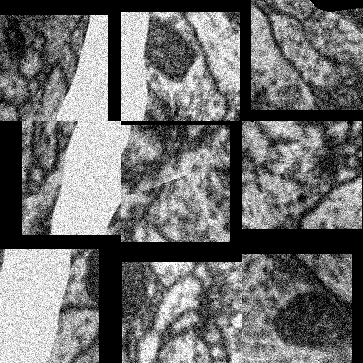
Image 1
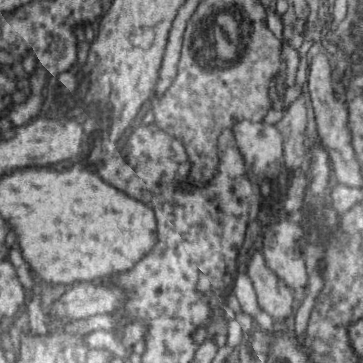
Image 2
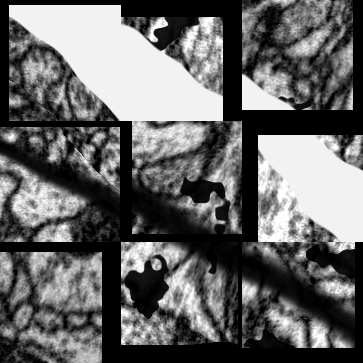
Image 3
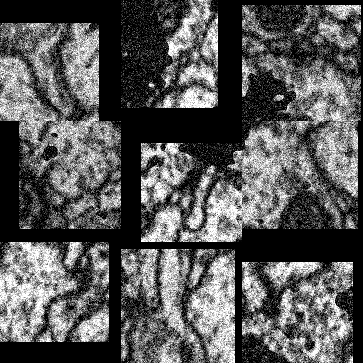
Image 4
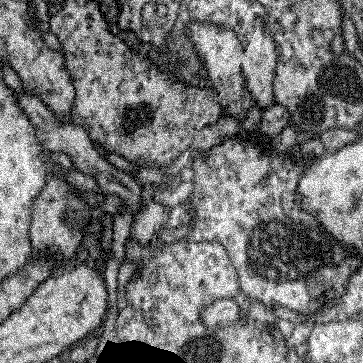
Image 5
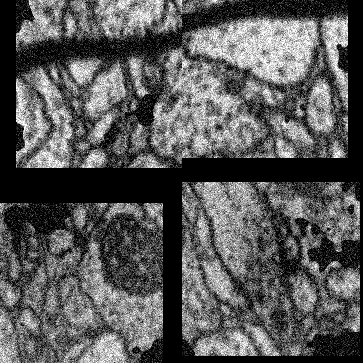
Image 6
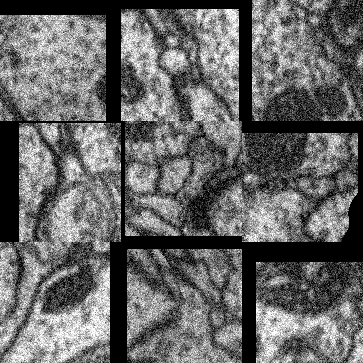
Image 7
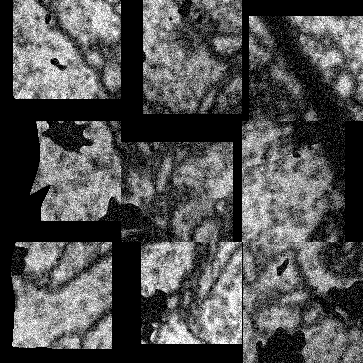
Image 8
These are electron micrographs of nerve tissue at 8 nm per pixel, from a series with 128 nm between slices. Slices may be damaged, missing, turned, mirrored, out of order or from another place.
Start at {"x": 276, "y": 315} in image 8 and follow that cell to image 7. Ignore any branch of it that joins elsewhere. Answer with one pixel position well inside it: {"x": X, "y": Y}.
{"x": 233, "y": 334}

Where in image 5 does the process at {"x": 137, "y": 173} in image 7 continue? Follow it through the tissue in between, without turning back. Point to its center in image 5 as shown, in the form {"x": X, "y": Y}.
{"x": 55, "y": 137}

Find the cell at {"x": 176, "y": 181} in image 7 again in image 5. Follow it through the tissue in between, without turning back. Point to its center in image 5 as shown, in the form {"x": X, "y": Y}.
{"x": 154, "y": 218}

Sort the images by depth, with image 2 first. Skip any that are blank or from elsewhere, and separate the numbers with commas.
2, 6, 3, 1, 8, 5, 4, 7

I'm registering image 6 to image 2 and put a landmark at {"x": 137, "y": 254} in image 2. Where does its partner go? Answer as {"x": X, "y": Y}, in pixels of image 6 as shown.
{"x": 190, "y": 59}

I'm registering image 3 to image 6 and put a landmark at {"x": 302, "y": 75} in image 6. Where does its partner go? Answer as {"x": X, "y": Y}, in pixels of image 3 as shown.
{"x": 34, "y": 221}

